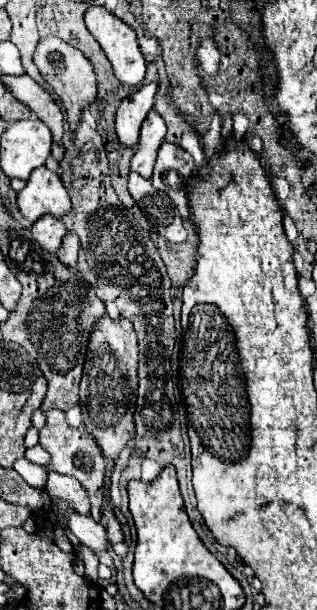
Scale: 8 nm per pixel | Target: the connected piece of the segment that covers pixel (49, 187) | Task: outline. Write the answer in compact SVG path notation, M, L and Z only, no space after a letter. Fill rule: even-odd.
M44 165L32 171L26 187L18 193L18 209L32 223L42 215L66 215L70 211L70 197L60 175Z

